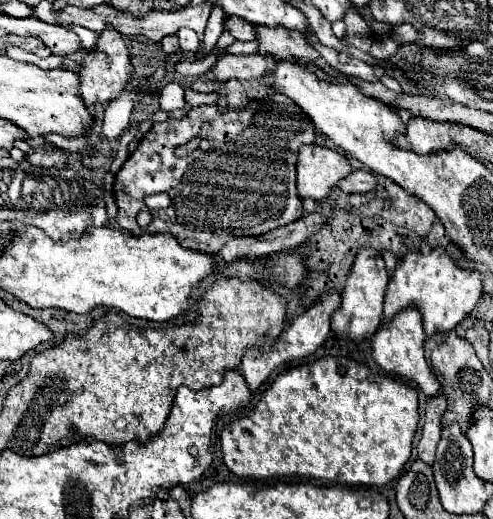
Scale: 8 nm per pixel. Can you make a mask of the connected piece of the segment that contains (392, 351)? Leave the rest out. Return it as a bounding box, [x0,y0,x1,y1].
[371,309,439,399]

